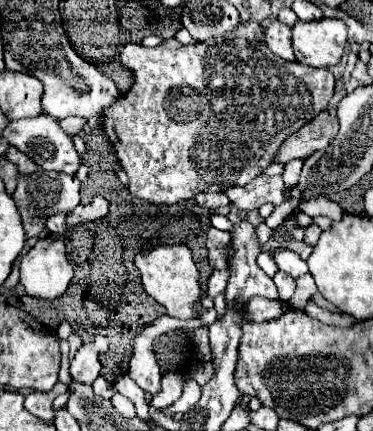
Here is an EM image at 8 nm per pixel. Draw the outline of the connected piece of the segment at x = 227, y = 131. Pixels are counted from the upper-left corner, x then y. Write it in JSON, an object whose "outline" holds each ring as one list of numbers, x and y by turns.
{"outline":[[255,21,241,23,233,33,225,33,221,37,211,37,211,39,201,41,201,43,191,45,191,47,181,45,177,39,167,39,153,49,145,49,137,43,129,43,121,51,121,63,135,73,135,83,133,83,129,93,125,93,117,103,113,103,111,107,105,109,103,127,105,127,109,141,115,147,115,153,117,153,117,159,119,159,123,171,129,177,131,195,145,199,149,203,155,203,155,205,175,205,177,201,191,199,191,197,195,197,195,193,201,193,201,191,227,191,233,185,247,185,249,181,259,177,273,163,277,149,283,145,283,141,289,135,299,131,313,117,317,117,321,111,327,109,327,103,333,97,333,87,335,87,335,79,333,79,333,73,329,69,313,69,313,67,305,67,297,61,289,63,289,61,275,57,265,47,263,31]]}

